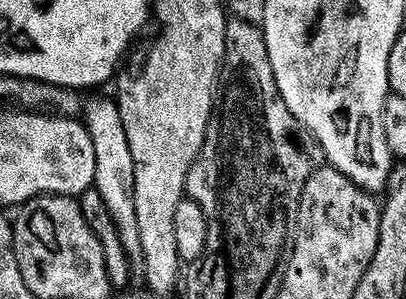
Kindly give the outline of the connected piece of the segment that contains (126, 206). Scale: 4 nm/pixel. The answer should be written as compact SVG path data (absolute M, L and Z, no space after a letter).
M96 95L93 99L85 98L82 103L82 122L84 128L90 133L90 145L94 145L94 190L102 193L102 201L106 201L106 209L116 222L118 233L122 237L124 252L129 260L140 259L142 245L138 239L138 217L134 215L134 157L130 157L130 145L126 142L126 129L122 125L122 117L118 113L118 105L115 98L104 95Z

